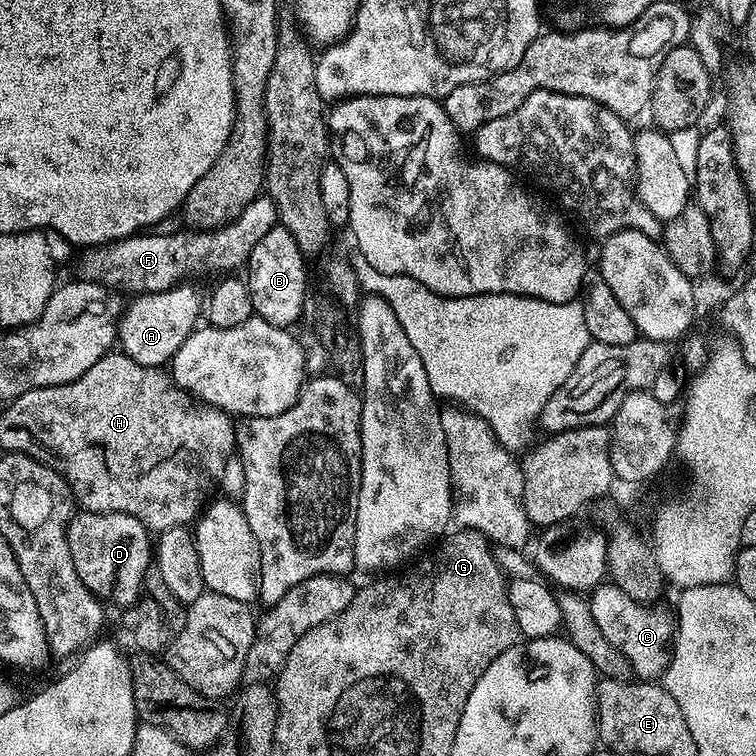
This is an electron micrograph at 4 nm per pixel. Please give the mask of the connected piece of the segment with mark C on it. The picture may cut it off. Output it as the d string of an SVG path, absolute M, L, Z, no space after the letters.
M605 582L591 593L588 600L590 613L594 616L599 630L602 630L606 642L620 650L630 662L635 675L641 681L652 682L663 677L672 659L674 643L674 620L664 612L652 612L651 607L644 607L631 600L612 582Z

